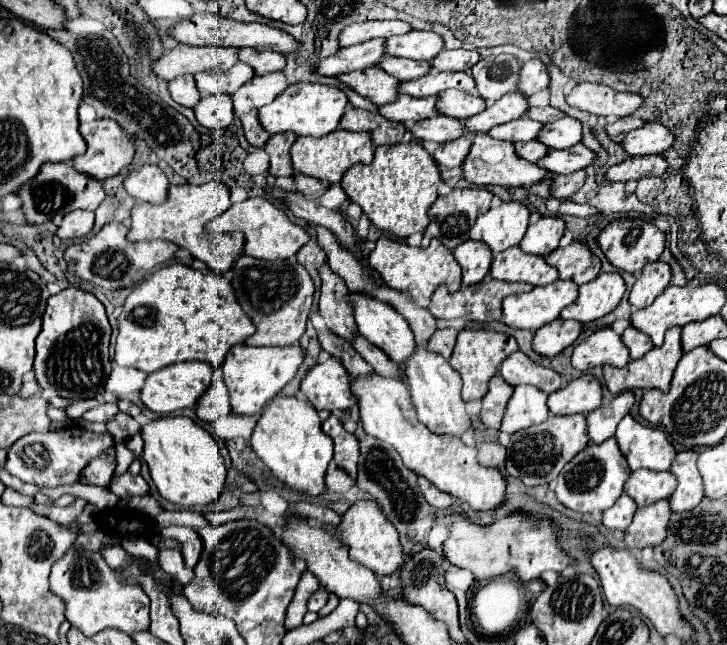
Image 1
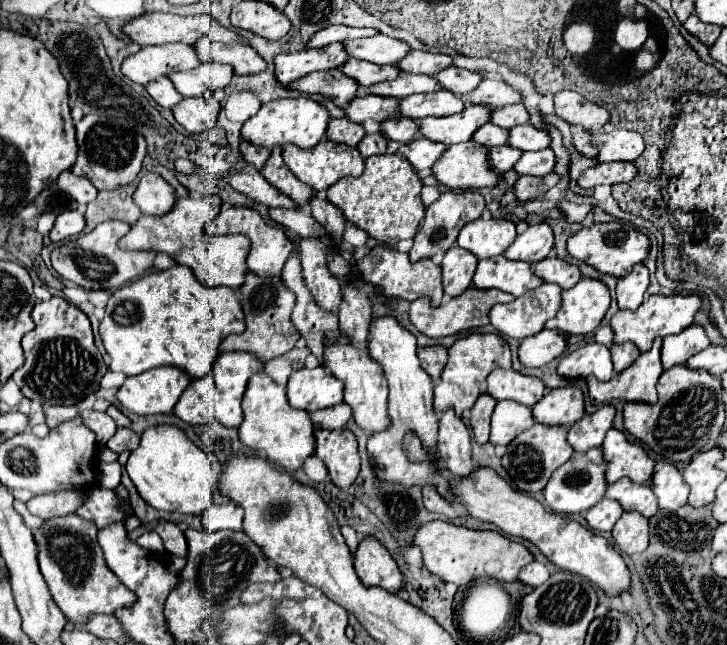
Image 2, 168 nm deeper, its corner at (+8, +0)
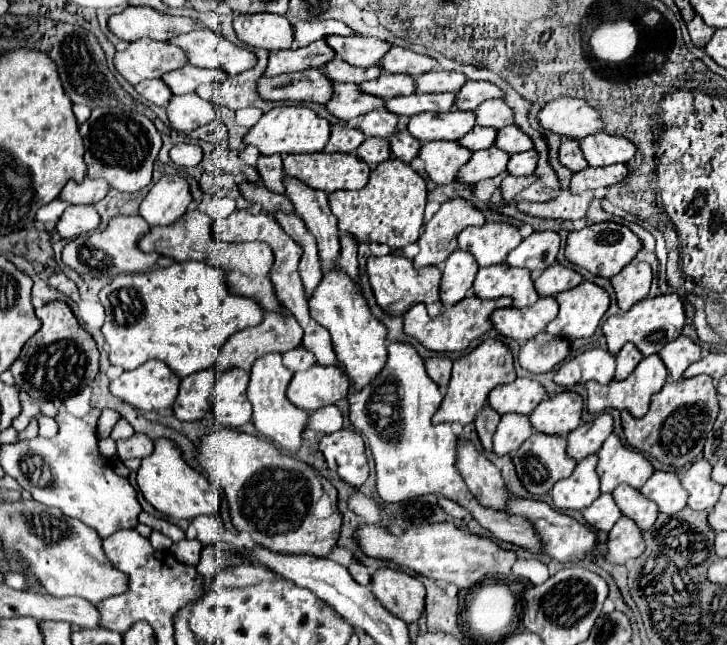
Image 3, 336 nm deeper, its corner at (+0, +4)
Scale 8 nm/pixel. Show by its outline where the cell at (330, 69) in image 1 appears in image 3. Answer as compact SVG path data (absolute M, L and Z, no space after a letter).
M311 42L309 46L297 50L275 50L269 52L269 64L265 68L265 76L279 76L289 72L301 72L309 68L323 68L329 60L335 58L335 52L323 42Z

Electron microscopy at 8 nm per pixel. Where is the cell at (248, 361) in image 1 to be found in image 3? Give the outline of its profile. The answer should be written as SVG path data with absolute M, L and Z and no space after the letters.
M231 370L231 372L223 372L213 388L211 394L211 410L213 410L213 418L215 422L223 424L225 428L239 428L243 424L247 424L251 420L251 404L247 400L247 382L249 382L249 374L243 370Z

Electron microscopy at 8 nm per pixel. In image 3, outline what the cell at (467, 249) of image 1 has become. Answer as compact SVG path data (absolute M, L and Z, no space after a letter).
M455 250L441 266L441 288L439 296L443 306L453 306L467 296L473 286L479 266L469 252Z

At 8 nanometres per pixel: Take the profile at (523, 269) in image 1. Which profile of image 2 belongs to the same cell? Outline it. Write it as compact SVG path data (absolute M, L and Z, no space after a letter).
M493 256L487 260L479 260L477 272L473 276L473 284L481 290L499 288L517 298L527 290L541 286L543 280L535 276L531 264L527 262L521 262L521 260L513 262L513 260L507 260L505 256Z

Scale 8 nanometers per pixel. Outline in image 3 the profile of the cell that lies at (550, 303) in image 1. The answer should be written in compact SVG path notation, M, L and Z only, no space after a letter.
M539 298L533 306L527 308L503 308L495 310L489 320L493 328L505 336L513 338L519 344L535 338L545 326L557 316L555 298Z

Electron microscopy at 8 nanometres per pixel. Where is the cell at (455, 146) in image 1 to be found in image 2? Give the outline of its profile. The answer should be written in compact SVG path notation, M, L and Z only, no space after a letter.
M415 138L413 142L401 146L399 154L403 154L407 160L411 160L415 170L423 170L423 168L431 168L431 164L435 164L435 160L439 156L443 156L445 150L447 150L447 146L443 146L443 144L437 144L433 140L425 140L425 138Z

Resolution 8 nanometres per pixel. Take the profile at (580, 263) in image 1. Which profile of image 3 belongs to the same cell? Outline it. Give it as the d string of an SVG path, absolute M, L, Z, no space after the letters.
M555 264L555 266L549 266L537 280L535 280L535 290L541 298L545 296L555 296L563 290L569 290L569 288L575 288L579 282L581 282L581 274L577 274L575 270L571 268L565 268L561 264Z

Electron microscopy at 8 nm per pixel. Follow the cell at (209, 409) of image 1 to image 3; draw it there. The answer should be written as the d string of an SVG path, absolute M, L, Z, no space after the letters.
M201 370L181 380L173 414L183 422L201 420L209 410L209 396L215 384L215 370Z

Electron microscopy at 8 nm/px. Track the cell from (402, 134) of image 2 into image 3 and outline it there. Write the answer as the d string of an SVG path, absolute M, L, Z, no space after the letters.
M371 110L363 116L363 120L357 126L365 136L383 136L397 132L397 116L387 110Z

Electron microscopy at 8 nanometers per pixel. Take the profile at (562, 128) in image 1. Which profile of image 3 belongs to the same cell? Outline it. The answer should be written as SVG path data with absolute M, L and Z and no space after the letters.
M505 126L501 130L497 130L497 138L495 138L495 146L507 154L515 154L515 152L525 152L531 150L531 138L527 134L523 134L517 126Z

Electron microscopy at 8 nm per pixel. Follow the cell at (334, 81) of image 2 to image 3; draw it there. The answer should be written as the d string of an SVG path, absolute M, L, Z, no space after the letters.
M319 68L279 74L275 78L259 78L257 92L265 102L317 102L325 104L331 98L333 84Z

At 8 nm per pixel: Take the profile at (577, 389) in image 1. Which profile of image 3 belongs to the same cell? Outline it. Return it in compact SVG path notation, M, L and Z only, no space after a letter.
M561 392L543 400L533 414L529 414L531 426L537 432L549 436L567 436L581 424L583 398L577 392Z

